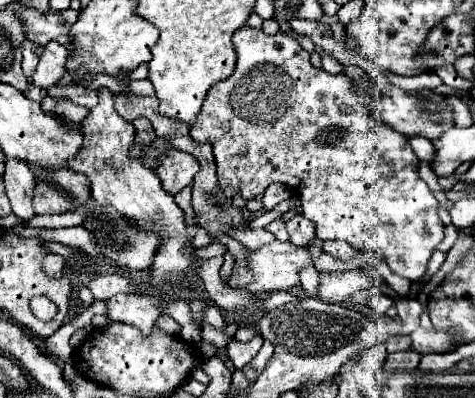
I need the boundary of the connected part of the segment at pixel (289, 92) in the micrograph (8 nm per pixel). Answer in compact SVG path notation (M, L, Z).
M242 27L238 33L234 33L232 37L234 49L238 53L238 61L236 61L236 69L228 79L222 79L218 83L212 85L212 89L206 95L206 101L202 105L202 111L196 117L196 123L190 129L192 139L196 139L198 143L210 143L214 149L214 161L216 161L216 169L218 169L218 181L222 183L222 191L226 191L226 195L234 195L236 191L240 191L244 195L244 199L254 199L258 193L262 193L270 183L284 183L290 189L294 189L298 193L298 197L302 199L302 215L306 219L310 219L316 227L316 237L318 239L344 239L346 243L350 243L354 249L358 251L376 251L376 253L384 253L384 261L386 265L400 277L408 279L408 281L418 281L426 269L428 269L428 261L430 255L434 253L434 249L440 245L440 241L444 239L444 223L438 217L438 209L440 203L436 201L436 197L432 195L432 191L428 189L428 185L420 179L418 175L418 167L420 167L420 159L416 157L416 153L412 151L408 137L392 131L386 123L376 121L370 113L368 113L368 103L372 101L372 93L368 91L358 91L356 83L346 75L346 73L326 73L324 69L316 69L310 65L310 53L304 51L298 41L294 41L292 37L284 35L284 33L276 33L276 35L266 35L260 29L252 29L252 27Z

